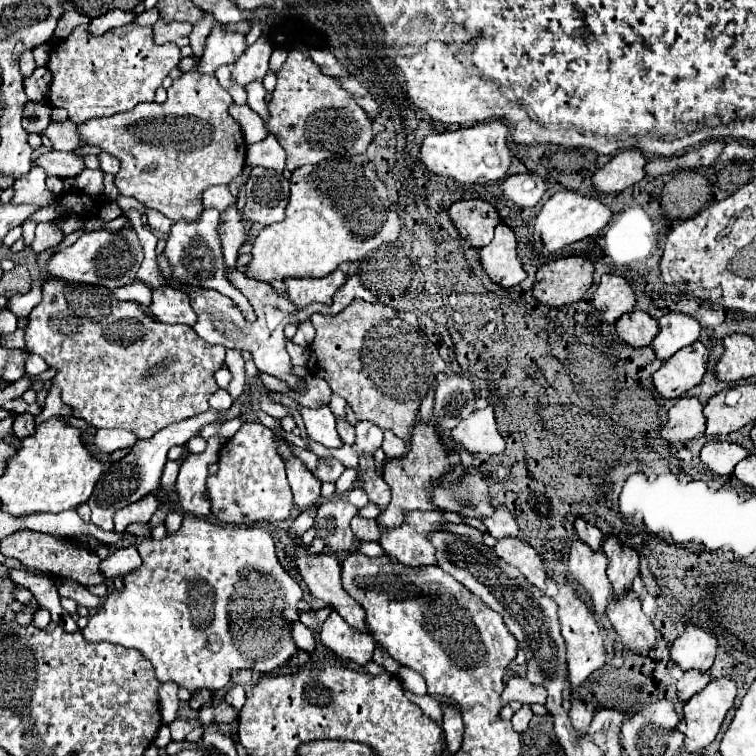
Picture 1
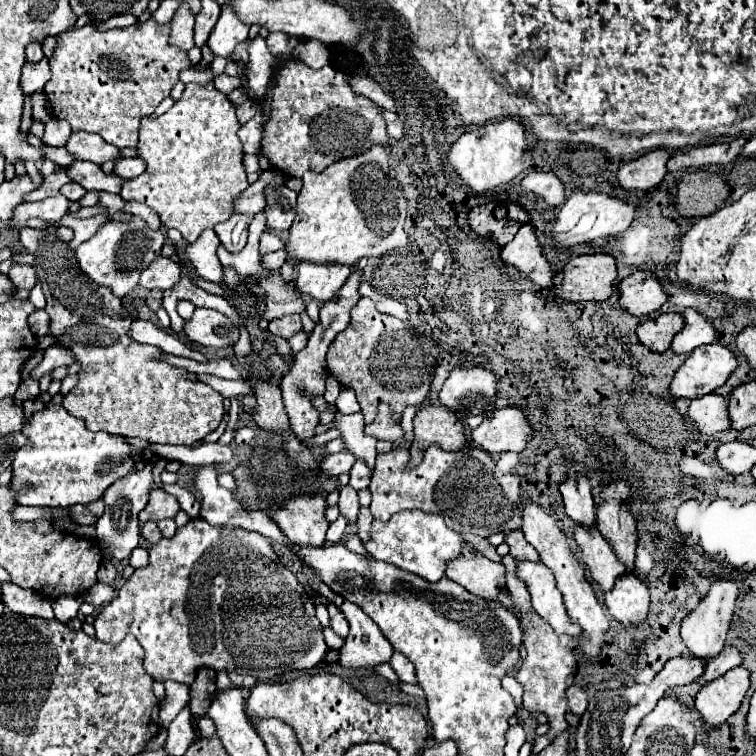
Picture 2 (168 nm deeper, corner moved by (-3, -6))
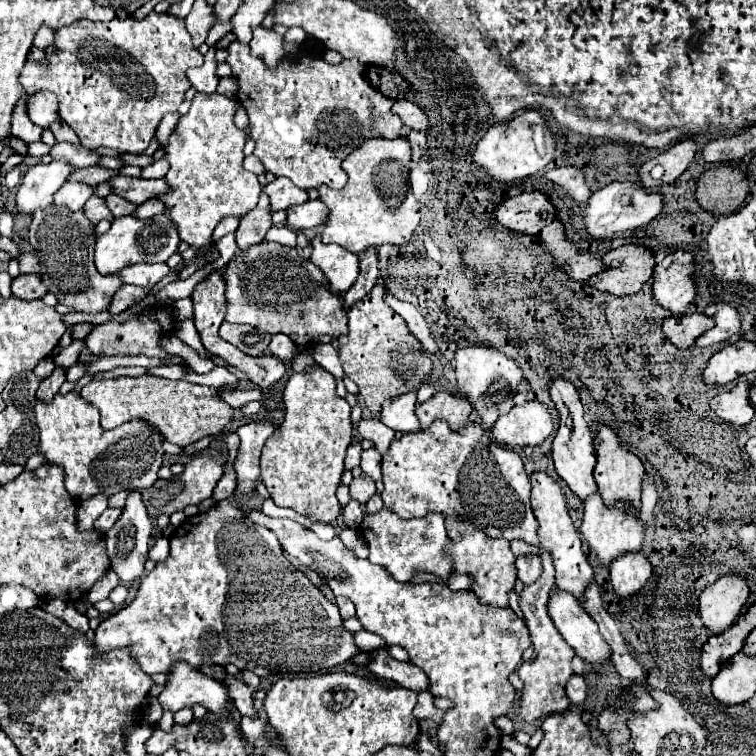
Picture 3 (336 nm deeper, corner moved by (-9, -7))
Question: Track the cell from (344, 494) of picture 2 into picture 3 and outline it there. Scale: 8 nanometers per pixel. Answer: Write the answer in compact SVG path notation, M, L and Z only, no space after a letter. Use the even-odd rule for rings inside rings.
M362 474L360 478L354 478L354 480L350 482L350 496L352 496L354 500L358 500L360 504L366 504L368 498L370 498L374 492L376 492L374 480L368 478L368 476L364 476L364 474Z

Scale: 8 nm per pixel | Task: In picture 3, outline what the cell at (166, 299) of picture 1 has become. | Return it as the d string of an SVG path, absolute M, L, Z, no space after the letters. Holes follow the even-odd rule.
M224 322L220 326L220 338L234 344L248 356L264 356L264 354L268 354L268 344L270 344L272 336L266 332L260 332L254 326Z

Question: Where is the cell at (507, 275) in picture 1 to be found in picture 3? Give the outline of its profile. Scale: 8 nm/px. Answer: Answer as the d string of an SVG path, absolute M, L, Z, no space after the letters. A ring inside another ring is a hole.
M554 220L552 224L548 224L538 236L542 240L542 246L552 252L554 264L564 268L572 280L588 280L594 274L600 274L604 270L602 258L586 250L578 250L566 238L564 224L560 220Z

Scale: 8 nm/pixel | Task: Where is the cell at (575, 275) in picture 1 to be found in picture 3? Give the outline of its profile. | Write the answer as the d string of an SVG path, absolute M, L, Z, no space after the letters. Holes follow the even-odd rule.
M624 244L616 250L610 250L602 260L606 270L596 274L588 282L594 288L610 292L614 296L634 294L642 290L642 286L652 280L656 266L654 252L638 244Z

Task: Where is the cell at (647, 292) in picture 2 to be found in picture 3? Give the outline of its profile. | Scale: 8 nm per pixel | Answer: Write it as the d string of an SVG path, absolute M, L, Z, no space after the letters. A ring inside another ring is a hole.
M676 250L654 268L654 300L674 314L682 314L696 298L698 286L692 280L694 258Z

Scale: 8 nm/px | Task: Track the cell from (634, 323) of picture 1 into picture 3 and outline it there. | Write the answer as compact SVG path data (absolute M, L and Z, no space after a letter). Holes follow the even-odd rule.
M694 312L694 314L676 314L664 320L664 334L666 338L678 346L678 348L690 348L698 336L702 336L706 330L714 326L714 320L706 314Z

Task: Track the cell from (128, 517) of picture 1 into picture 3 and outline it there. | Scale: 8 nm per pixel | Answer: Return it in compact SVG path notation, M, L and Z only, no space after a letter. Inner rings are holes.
M220 452L216 458L214 456L194 456L186 466L184 472L178 476L172 476L170 480L158 480L154 486L142 490L142 500L148 510L150 518L156 518L160 514L174 514L178 510L184 510L190 504L200 504L202 500L212 496L214 486L224 474L224 464L226 464L226 452Z

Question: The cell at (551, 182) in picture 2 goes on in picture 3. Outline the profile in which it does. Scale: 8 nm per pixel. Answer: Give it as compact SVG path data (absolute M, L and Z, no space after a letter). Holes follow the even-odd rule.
M560 166L560 168L552 168L546 172L546 178L558 186L562 186L574 200L578 202L588 202L590 198L590 188L586 186L586 178L584 172L576 166Z

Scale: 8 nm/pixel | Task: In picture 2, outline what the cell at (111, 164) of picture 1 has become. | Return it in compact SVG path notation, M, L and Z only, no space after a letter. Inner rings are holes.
M130 157L130 159L118 159L114 163L114 175L120 179L132 179L138 177L144 171L144 161L140 157Z

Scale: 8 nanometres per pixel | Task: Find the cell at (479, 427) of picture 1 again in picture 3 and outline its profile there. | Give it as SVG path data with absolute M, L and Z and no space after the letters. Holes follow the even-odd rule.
M524 402L522 406L514 406L508 414L500 416L492 428L492 436L498 444L510 448L524 448L524 446L538 446L542 444L554 430L554 416L542 402Z

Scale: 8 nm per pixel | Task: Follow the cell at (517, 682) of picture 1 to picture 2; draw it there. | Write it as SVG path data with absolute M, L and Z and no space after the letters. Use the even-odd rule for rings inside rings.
M510 555L502 557L502 563L506 565L506 583L508 583L508 591L512 595L512 601L516 605L516 609L522 613L522 627L526 631L526 639L524 639L524 645L526 645L526 651L528 651L528 657L524 659L520 671L516 673L516 679L518 683L524 687L524 707L528 711L542 711L550 717L549 732L544 736L537 736L534 744L532 745L532 752L537 755L542 749L547 747L551 741L562 733L568 723L564 719L564 713L568 709L566 705L566 689L568 689L568 675L572 673L572 669L576 667L576 659L572 655L572 651L568 649L562 649L558 645L558 635L552 631L552 627L542 621L534 609L532 609L532 603L530 603L530 595L526 591L526 585L516 577L514 573L514 561Z

